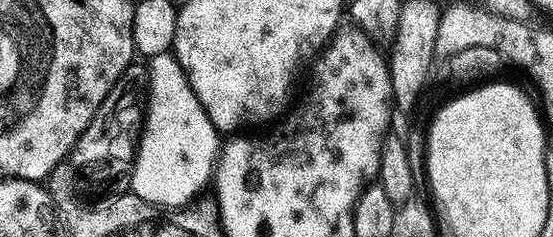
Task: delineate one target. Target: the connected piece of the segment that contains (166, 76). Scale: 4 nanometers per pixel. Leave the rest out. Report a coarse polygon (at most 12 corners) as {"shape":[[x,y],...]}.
{"shape":[[174,52],[150,58],[130,192],[168,211],[212,184],[221,134]]}

